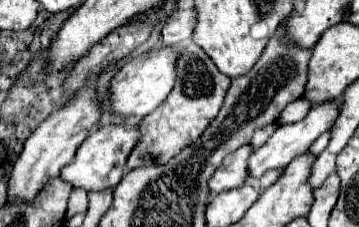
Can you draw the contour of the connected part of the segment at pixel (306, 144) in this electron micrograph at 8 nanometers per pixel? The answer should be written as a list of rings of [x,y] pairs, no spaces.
[[[337,103],[313,105],[305,119],[301,119],[301,121],[297,121],[293,125],[281,125],[281,127],[277,127],[277,131],[267,139],[267,143],[263,147],[259,147],[257,151],[251,153],[251,157],[249,157],[249,179],[247,181],[253,183],[255,179],[259,179],[269,169],[283,169],[283,167],[287,167],[293,157],[303,155],[321,133],[325,133],[327,129],[333,127],[337,115],[339,115],[339,105]]]

